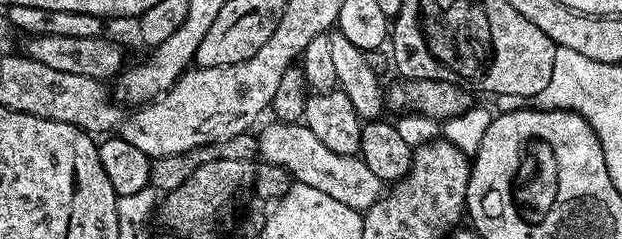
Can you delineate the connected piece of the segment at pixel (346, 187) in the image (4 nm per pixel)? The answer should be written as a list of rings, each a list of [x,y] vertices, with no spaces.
[[[271,120],[263,131],[258,131],[257,137],[258,157],[262,161],[285,168],[295,182],[309,184],[309,188],[317,188],[317,192],[325,192],[325,196],[333,196],[333,200],[341,200],[349,208],[365,212],[384,193],[385,183],[365,168],[362,158],[354,154],[341,156],[325,148],[305,124]]]

